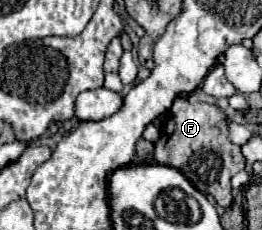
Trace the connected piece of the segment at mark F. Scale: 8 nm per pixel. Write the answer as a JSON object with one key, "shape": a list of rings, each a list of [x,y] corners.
{"shape":[[[177,97],[173,102],[170,111],[168,111],[168,121],[164,123],[164,133],[160,137],[160,141],[154,143],[154,153],[152,153],[152,163],[156,165],[168,165],[178,169],[200,193],[204,195],[212,195],[214,201],[228,209],[232,205],[232,197],[230,197],[230,179],[232,175],[236,175],[238,171],[242,171],[246,167],[244,157],[240,153],[238,145],[232,145],[228,139],[228,125],[230,119],[228,115],[218,107],[218,105],[210,105],[210,103],[190,103],[185,97]]]}

